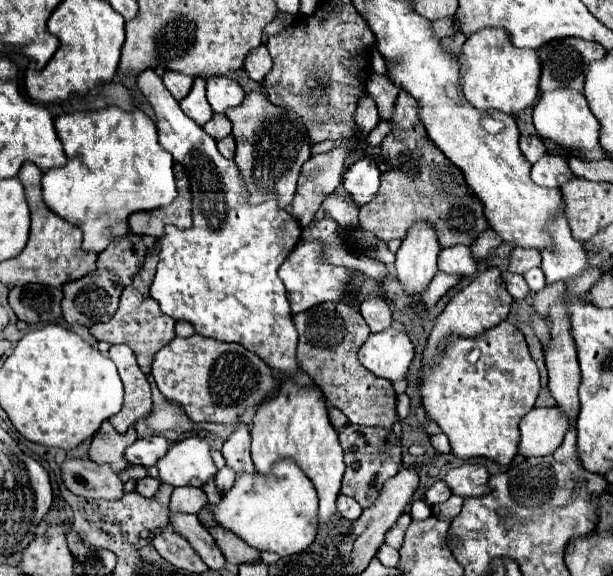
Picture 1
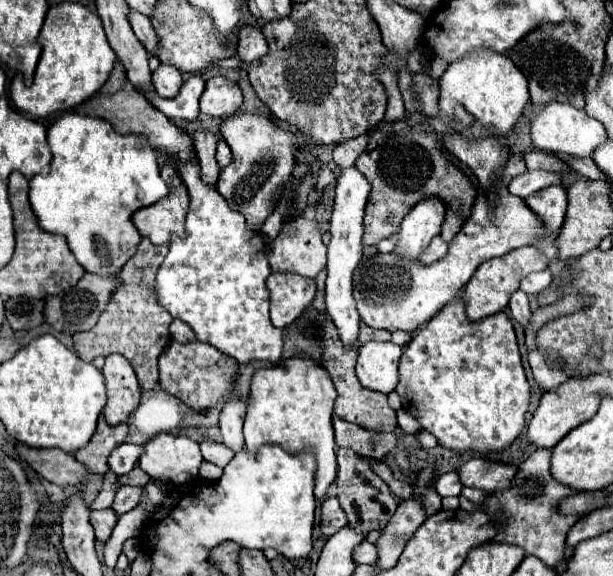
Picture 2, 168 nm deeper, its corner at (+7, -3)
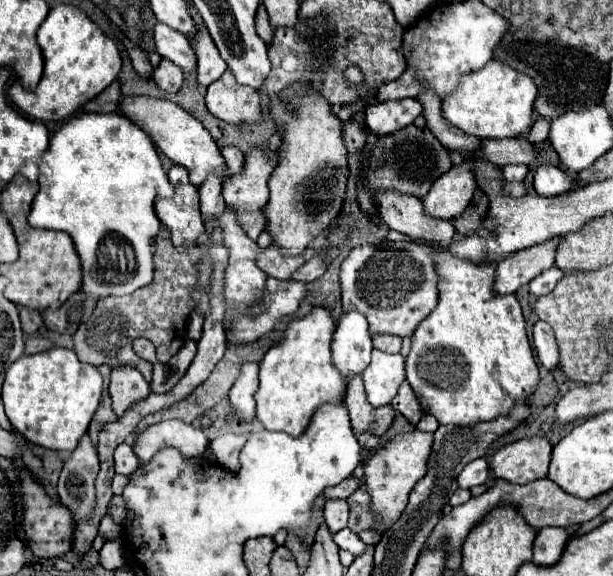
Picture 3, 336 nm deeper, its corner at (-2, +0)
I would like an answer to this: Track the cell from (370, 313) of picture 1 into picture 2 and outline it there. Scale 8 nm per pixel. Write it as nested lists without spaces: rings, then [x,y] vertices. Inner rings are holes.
[[[361,323],[359,327],[359,341],[361,343],[367,343],[367,341],[389,341],[391,339],[391,333],[385,331],[385,329],[373,329],[365,323]]]

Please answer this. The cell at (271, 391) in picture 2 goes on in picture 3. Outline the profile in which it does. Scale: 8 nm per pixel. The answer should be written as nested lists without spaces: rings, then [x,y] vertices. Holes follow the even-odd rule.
[[[316,306],[304,318],[294,318],[288,324],[282,340],[264,354],[260,362],[260,386],[254,398],[256,418],[266,430],[280,430],[290,436],[300,436],[320,404],[336,402],[340,398],[344,384],[330,360],[334,330],[336,322],[330,310]]]

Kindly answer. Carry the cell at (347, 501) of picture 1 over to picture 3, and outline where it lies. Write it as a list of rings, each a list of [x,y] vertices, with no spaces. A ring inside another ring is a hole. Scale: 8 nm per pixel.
[[[326,500],[324,518],[326,518],[326,524],[328,524],[332,534],[346,528],[346,524],[348,524],[348,504],[346,504],[346,500]]]

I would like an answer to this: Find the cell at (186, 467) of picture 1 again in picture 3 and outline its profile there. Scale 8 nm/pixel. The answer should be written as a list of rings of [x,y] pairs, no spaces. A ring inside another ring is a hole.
[[[164,420],[158,424],[148,426],[132,444],[134,454],[140,458],[140,462],[148,462],[162,444],[170,444],[178,448],[186,458],[198,456],[206,450],[208,438],[202,434],[202,430],[182,422],[182,420]]]

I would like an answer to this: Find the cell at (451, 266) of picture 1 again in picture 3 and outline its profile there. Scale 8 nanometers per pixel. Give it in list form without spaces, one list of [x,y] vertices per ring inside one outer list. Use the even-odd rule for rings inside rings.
[[[380,190],[374,196],[374,204],[390,230],[398,230],[410,238],[422,238],[448,248],[456,234],[450,220],[438,220],[424,212],[422,198],[394,190]]]

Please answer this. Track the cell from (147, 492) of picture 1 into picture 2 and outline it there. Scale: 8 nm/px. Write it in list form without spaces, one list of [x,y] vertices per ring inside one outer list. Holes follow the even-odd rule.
[[[123,485],[119,487],[115,501],[113,501],[113,509],[117,515],[123,515],[127,511],[131,511],[133,507],[137,507],[139,499],[141,499],[141,487],[131,487],[131,485]]]

